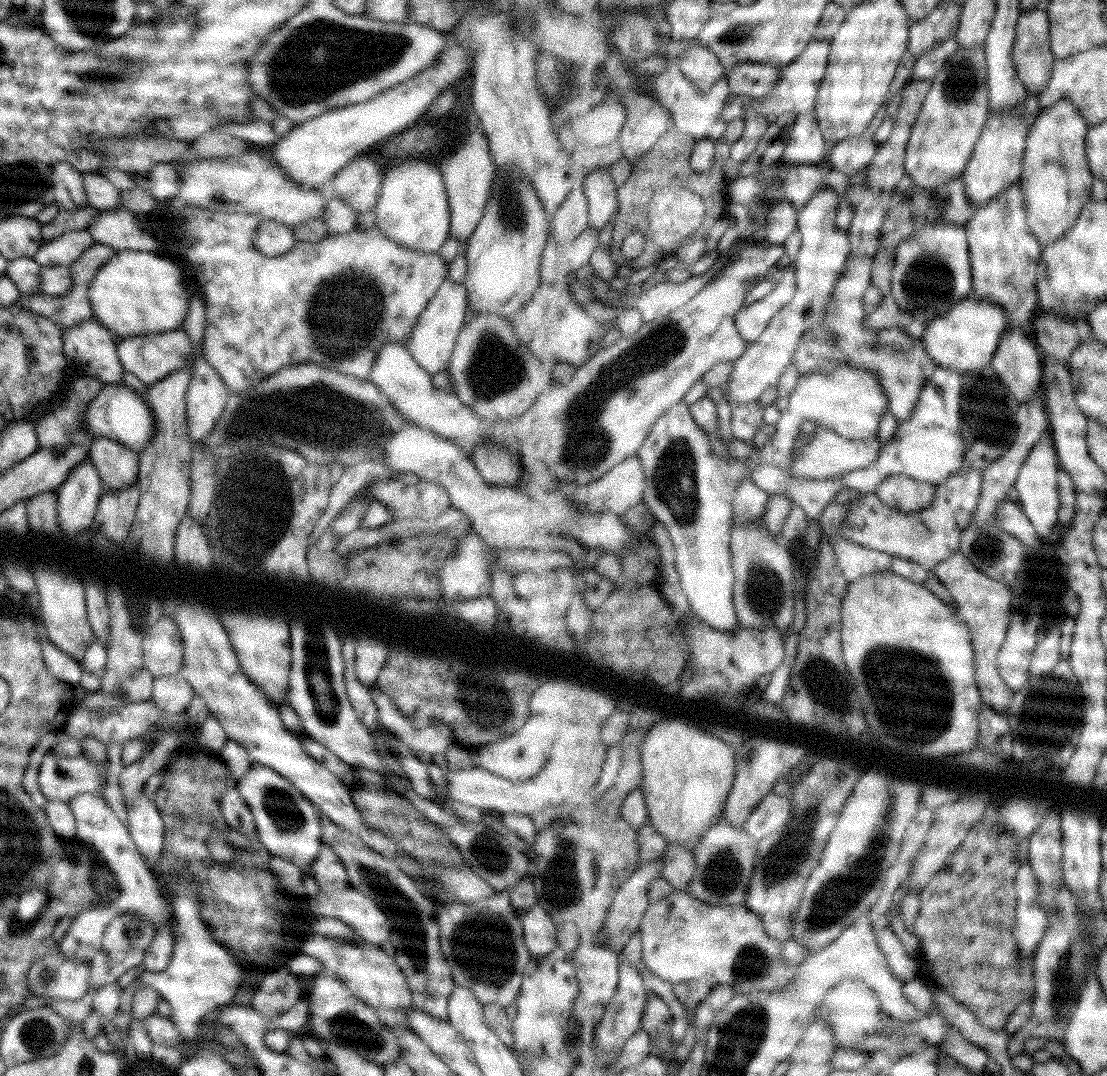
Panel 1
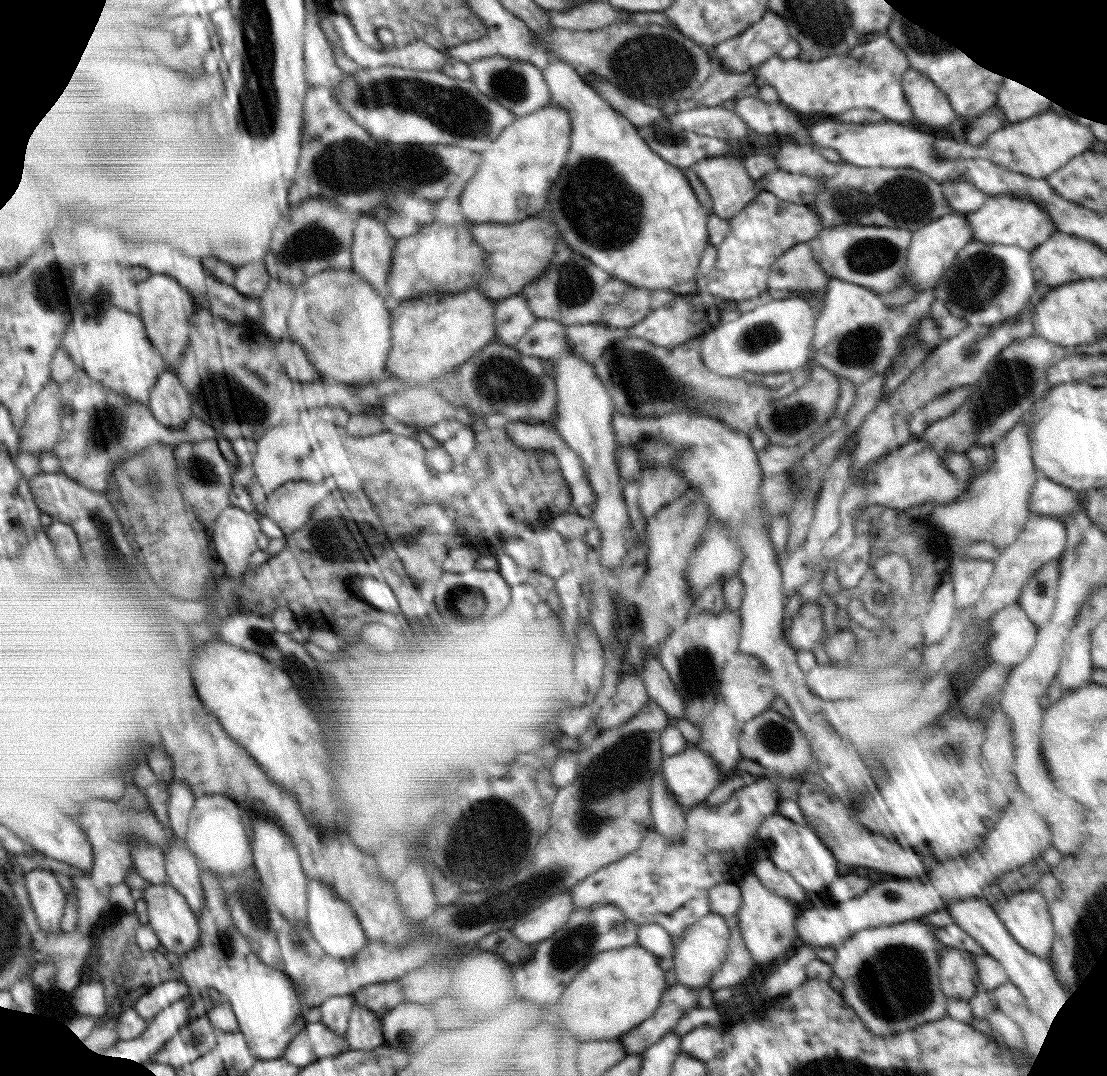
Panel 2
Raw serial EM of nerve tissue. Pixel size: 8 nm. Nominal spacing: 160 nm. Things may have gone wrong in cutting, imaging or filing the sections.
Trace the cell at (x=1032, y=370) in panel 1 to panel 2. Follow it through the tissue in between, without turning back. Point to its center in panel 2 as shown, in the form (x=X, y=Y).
(x=963, y=195)

